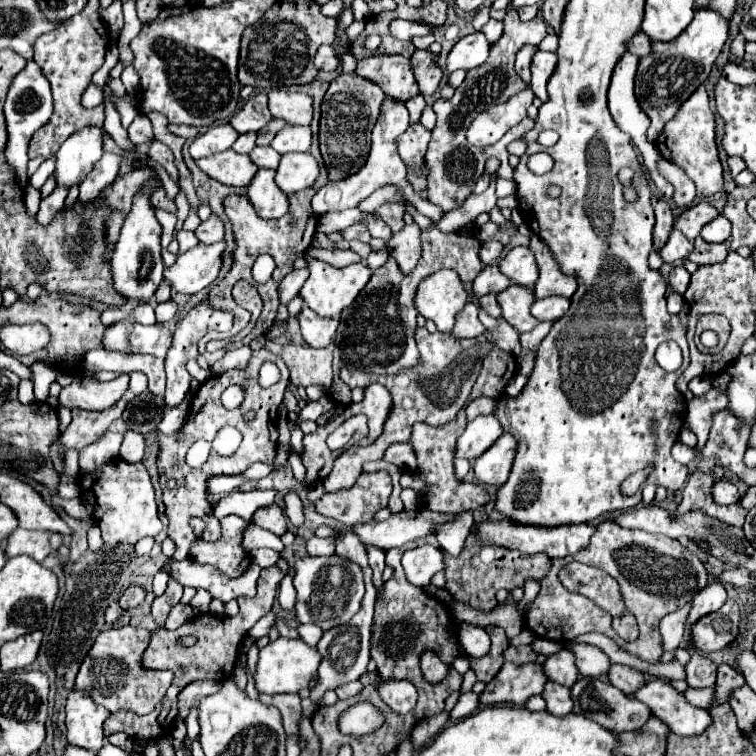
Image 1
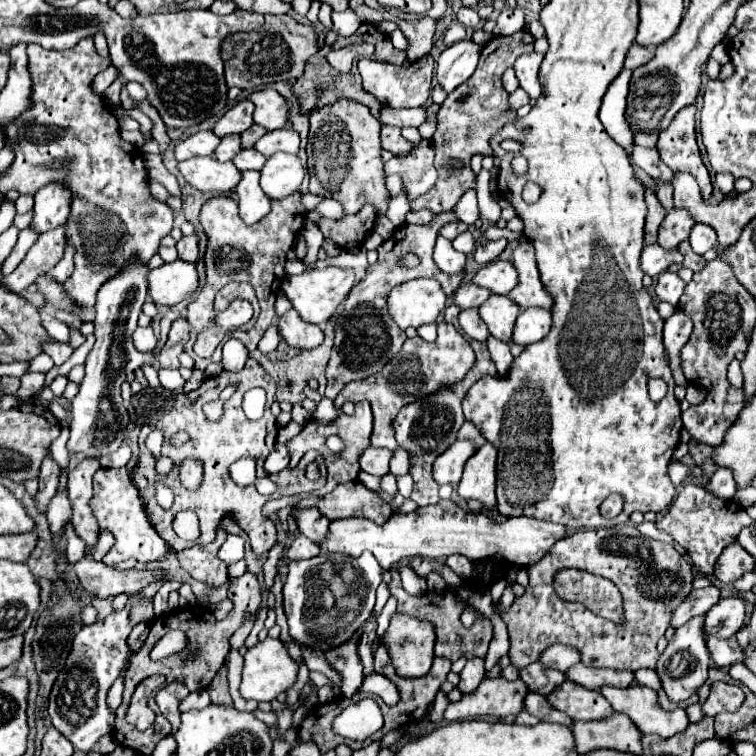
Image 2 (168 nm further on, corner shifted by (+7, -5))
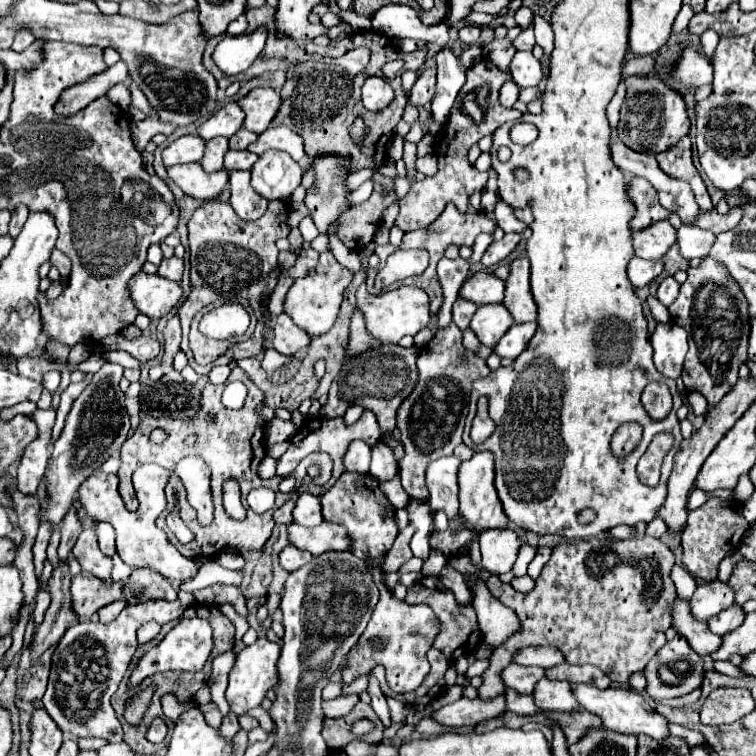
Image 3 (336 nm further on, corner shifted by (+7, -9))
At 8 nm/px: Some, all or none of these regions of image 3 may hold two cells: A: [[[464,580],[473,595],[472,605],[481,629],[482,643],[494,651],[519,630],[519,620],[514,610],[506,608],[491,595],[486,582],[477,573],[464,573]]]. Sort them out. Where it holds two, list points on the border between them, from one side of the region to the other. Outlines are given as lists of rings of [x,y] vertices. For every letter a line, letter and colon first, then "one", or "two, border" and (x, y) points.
A: one

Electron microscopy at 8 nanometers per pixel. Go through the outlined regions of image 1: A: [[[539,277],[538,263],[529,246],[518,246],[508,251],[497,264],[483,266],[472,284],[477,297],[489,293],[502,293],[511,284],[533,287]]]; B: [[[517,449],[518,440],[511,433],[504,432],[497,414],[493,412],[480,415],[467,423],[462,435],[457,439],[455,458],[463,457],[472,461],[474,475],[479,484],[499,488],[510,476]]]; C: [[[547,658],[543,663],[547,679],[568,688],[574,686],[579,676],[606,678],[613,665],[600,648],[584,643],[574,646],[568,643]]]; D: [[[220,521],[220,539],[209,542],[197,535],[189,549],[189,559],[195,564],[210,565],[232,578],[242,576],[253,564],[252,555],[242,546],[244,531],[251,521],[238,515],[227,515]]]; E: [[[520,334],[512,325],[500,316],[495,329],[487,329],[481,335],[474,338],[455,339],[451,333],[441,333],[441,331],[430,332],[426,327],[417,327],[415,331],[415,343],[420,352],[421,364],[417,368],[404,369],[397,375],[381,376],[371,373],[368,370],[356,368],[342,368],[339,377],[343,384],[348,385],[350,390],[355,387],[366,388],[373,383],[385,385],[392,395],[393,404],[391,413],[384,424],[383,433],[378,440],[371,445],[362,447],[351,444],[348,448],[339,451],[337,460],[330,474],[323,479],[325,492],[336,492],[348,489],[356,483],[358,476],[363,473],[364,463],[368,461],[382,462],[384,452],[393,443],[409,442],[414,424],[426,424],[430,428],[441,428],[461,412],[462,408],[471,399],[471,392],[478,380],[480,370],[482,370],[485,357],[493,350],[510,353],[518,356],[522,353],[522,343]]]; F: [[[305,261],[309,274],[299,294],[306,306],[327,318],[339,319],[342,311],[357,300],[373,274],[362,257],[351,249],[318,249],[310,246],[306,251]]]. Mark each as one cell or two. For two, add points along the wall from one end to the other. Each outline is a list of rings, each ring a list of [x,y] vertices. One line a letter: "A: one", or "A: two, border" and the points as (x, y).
A: two, border (497, 264), (504, 274), (513, 283)
B: two, border (504, 432), (488, 448), (472, 461)
C: two, border (565, 647), (569, 648), (573, 653), (579, 675)
D: one
E: one
F: two, border (305, 256), (314, 256), (339, 267), (363, 261)

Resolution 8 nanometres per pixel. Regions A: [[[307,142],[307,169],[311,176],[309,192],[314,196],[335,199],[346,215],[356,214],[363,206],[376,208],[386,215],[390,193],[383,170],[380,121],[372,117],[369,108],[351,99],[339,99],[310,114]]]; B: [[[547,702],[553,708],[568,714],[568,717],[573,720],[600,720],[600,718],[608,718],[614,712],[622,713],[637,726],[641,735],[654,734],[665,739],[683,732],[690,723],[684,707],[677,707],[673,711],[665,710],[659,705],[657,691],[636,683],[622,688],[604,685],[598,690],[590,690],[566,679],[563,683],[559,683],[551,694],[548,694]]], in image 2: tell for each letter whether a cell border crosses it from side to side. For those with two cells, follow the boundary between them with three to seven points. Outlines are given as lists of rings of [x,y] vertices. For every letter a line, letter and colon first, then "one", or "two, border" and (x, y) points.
A: one
B: two, border (597, 691), (606, 701), (614, 711)

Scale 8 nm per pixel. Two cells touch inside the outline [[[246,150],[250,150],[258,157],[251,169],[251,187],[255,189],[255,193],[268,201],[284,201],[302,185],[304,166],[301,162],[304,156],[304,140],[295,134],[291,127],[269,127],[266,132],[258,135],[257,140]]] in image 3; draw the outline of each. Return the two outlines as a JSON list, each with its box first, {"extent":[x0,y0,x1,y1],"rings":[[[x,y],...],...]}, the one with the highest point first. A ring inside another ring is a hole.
[{"extent":[249,126,304,162],"rings":[[[288,126],[269,127],[266,132],[258,135],[257,140],[249,145],[250,150],[257,157],[269,150],[279,150],[290,154],[293,160],[303,162],[304,140],[295,134]]]},{"extent":[251,150,304,201],"rings":[[[269,150],[256,159],[251,169],[251,187],[268,201],[284,201],[302,185],[304,166],[290,154]]]}]

